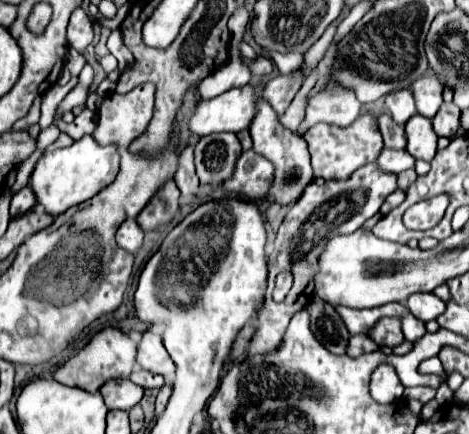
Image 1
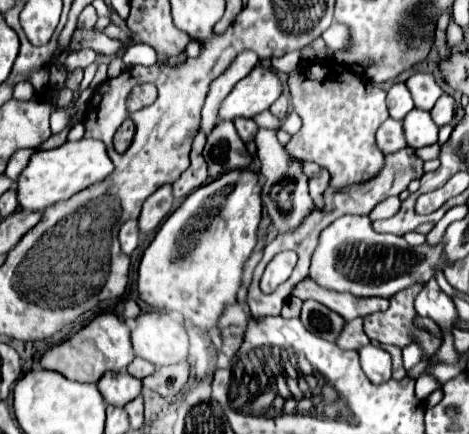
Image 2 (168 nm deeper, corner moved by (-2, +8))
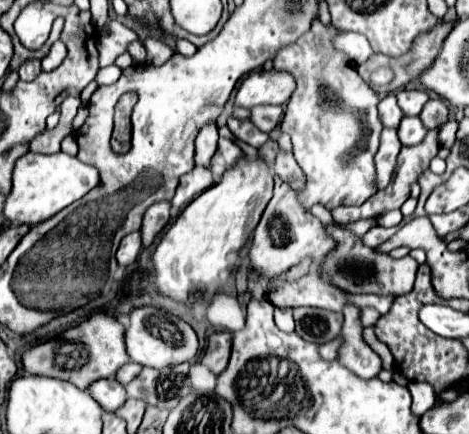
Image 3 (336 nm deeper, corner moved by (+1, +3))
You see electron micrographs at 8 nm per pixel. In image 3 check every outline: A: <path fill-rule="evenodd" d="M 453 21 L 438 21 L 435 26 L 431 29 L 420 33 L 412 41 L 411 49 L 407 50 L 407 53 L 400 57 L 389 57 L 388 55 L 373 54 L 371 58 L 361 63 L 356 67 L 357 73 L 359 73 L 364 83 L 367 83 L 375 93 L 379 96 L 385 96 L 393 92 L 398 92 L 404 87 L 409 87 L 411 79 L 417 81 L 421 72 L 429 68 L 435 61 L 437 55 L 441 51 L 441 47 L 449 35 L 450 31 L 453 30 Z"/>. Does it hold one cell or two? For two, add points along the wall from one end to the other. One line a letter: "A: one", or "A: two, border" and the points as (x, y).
A: one

